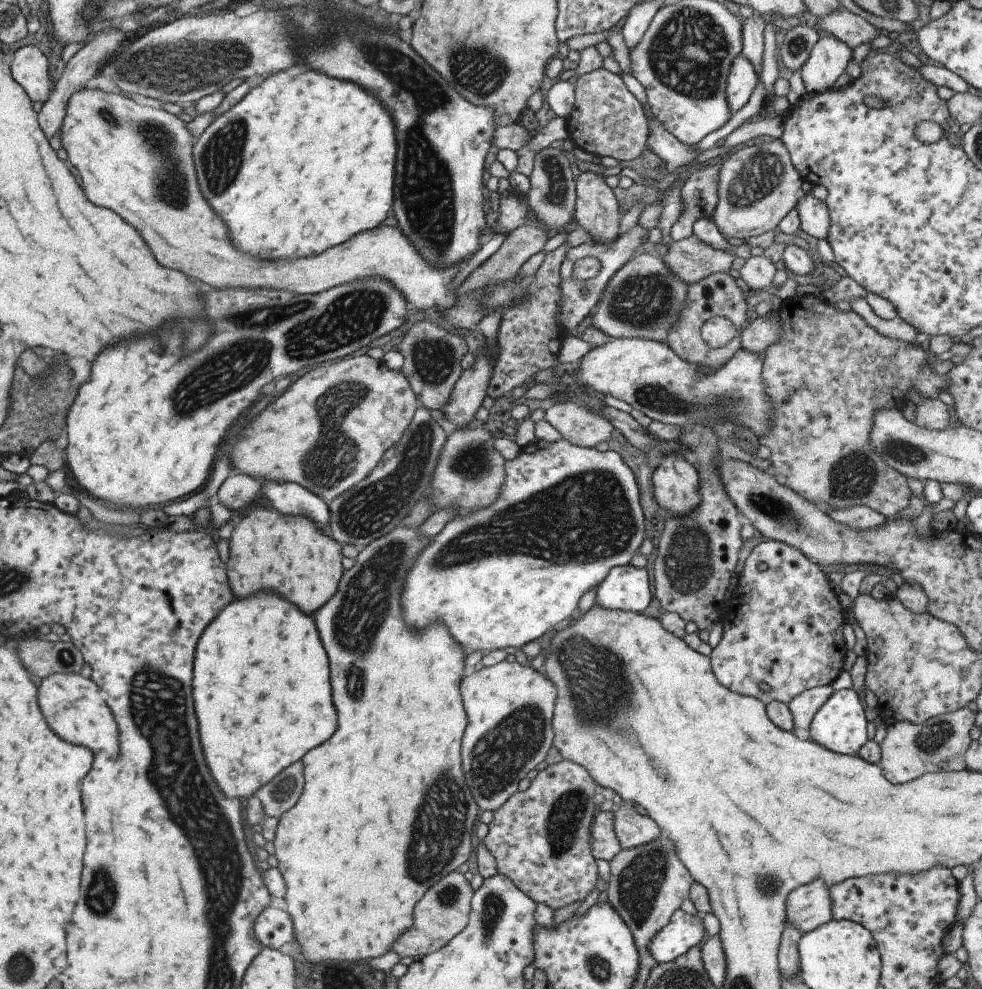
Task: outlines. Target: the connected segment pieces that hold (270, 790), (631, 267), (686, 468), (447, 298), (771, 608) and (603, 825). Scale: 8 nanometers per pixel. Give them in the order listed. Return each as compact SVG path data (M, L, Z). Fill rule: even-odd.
M295 762L279 772L271 782L264 784L255 792L261 803L265 817L278 817L297 802L303 786L301 762Z
M654 252L629 258L605 285L594 306L592 326L615 339L642 338L663 341L668 328L678 319L686 286L667 270Z
M666 453L652 473L655 502L673 517L687 515L698 506L697 470L681 453Z
M85 87L71 96L71 102L67 102L65 111L65 119L60 127L61 146L67 152L67 160L75 166L79 174L79 182L87 200L95 206L105 206L117 216L121 216L129 226L139 232L139 236L149 246L153 258L165 268L181 270L183 274L197 278L213 288L273 289L298 295L318 293L355 279L379 277L387 279L395 290L405 296L409 308L421 310L439 306L440 310L445 310L453 304L453 290L449 292L447 284L453 280L460 263L451 268L433 270L419 258L419 254L395 226L379 226L375 230L361 232L339 246L328 248L322 254L307 257L307 260L301 257L290 261L260 261L239 254L229 246L225 226L209 210L197 190L196 172L192 162L194 138L187 131L185 123L176 115L164 109L141 106L119 94Z
M773 539L759 542L744 559L744 566L731 587L731 596L720 621L722 635L711 649L712 673L731 692L754 697L765 706L771 701L787 704L794 696L818 685L832 684L841 670L846 651L841 629L846 626L845 610L828 585L824 573L807 560L798 548ZM764 681L769 692L758 687Z
M596 810L590 824L590 853L595 859L611 861L621 850L614 833L612 811Z

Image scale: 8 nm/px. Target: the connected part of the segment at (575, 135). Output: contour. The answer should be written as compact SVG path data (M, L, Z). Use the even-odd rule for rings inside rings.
M603 67L593 69L591 72L578 75L572 80L574 86L574 99L571 110L565 118L566 131L575 147L584 150L593 156L611 156L615 160L633 160L645 148L646 118L639 101L621 81L621 78Z

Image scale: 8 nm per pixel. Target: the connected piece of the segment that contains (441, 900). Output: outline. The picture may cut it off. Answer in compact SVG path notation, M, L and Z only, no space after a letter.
M456 871L440 878L439 882L433 884L423 894L423 898L415 904L412 912L413 924L408 931L399 935L397 942L393 944L390 950L396 952L400 957L411 956L416 960L445 946L453 936L465 928L473 893L470 883L465 881L463 875Z

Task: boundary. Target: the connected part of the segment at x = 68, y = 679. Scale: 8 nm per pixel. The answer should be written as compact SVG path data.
M53 673L40 680L36 692L37 704L39 704L41 714L45 716L45 722L49 724L49 728L53 728L53 732L57 736L61 736L61 740L65 740L69 744L89 748L93 755L95 752L101 751L105 752L109 758L115 759L118 756L118 728L116 720L113 718L112 712L105 704L105 701L101 698L97 685L90 678L85 678L75 673Z

